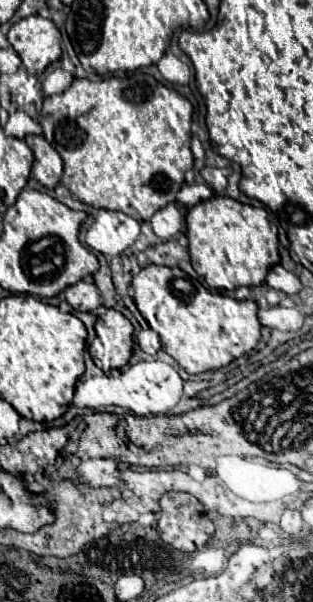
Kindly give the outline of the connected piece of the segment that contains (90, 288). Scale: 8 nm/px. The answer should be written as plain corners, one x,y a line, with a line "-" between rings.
79,281
67,287
65,299
77,311
93,311
103,303
99,297
99,289
95,289
95,283
87,283
87,281

